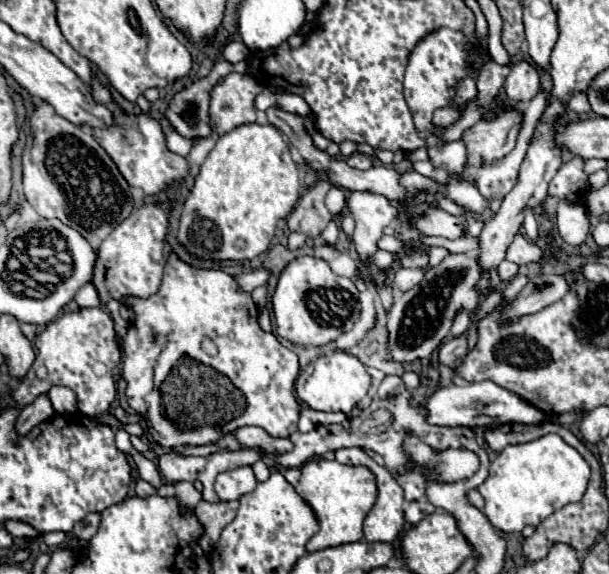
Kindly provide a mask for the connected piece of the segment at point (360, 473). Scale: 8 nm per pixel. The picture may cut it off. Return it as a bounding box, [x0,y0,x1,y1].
[295,459,377,551]

